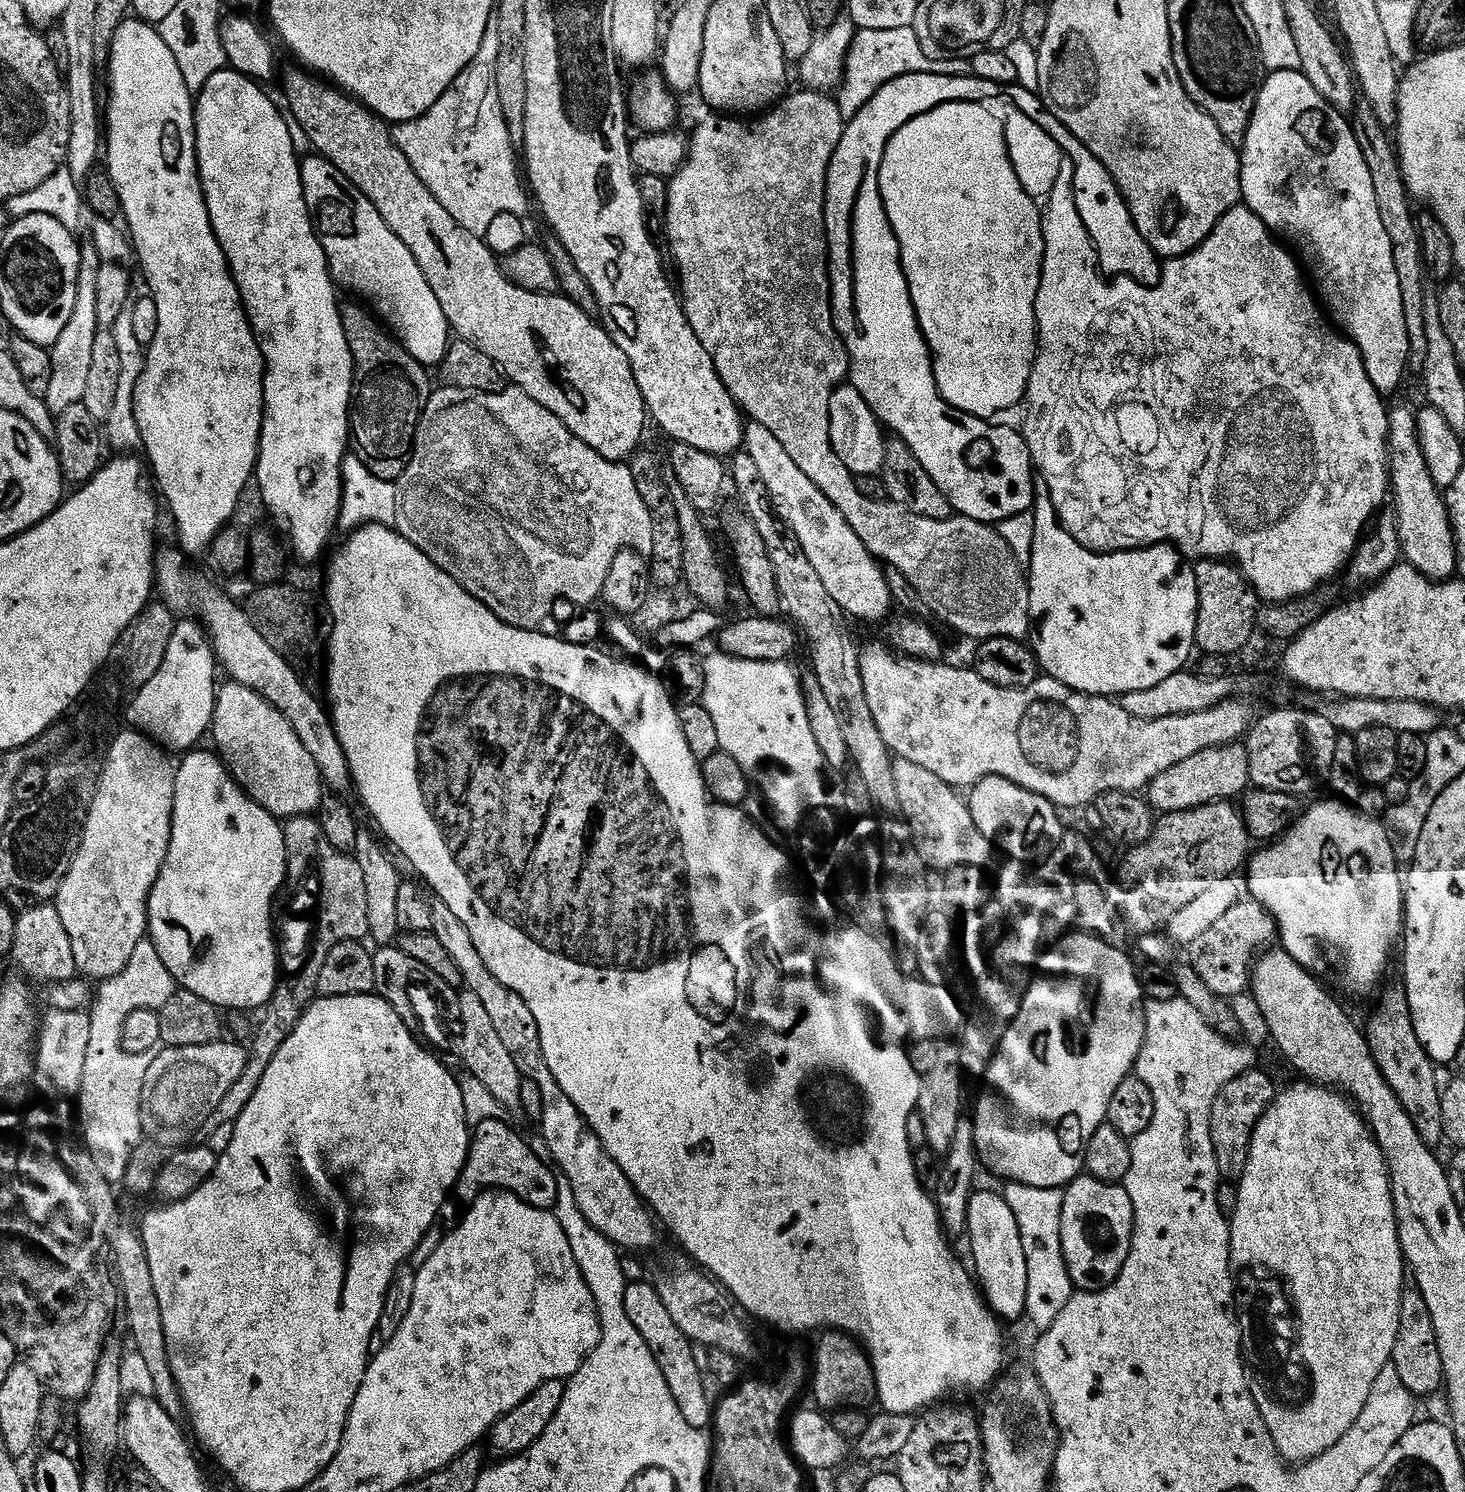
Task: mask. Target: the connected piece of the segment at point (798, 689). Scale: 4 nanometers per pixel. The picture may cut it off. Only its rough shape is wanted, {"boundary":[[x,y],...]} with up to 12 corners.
{"boundary":[[719,650],[702,703],[784,832],[825,803],[801,673]]}

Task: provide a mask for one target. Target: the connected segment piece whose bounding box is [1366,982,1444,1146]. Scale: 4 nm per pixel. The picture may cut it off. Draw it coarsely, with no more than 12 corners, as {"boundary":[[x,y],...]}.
{"boundary":[[1403,983],[1368,1028],[1370,1054],[1428,1145],[1444,1140],[1442,1098],[1414,1034]]}

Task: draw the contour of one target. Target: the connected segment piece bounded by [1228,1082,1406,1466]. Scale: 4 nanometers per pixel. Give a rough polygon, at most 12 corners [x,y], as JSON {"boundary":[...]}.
{"boundary":[[1347,1095],[1260,1120],[1232,1263],[1292,1280],[1316,1400],[1299,1466],[1358,1422],[1406,1287],[1392,1179]]}

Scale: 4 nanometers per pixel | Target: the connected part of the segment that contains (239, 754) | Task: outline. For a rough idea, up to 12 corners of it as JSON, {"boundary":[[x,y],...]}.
{"boundary":[[235,682],[210,736],[271,816],[313,815],[326,789],[294,726]]}

